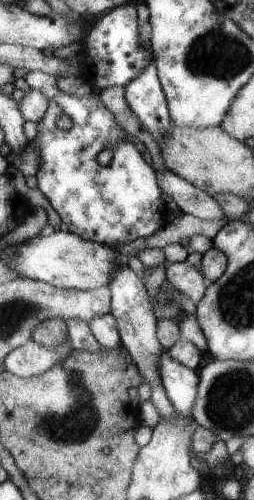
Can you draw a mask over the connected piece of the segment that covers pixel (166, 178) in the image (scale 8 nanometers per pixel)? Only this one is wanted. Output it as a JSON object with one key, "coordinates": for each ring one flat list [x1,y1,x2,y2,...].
{"coordinates":[[165,170,162,175,159,175,158,181,162,191,172,197,184,214,192,214,201,220,217,220,223,217,222,208,216,199,186,181,186,178]]}

